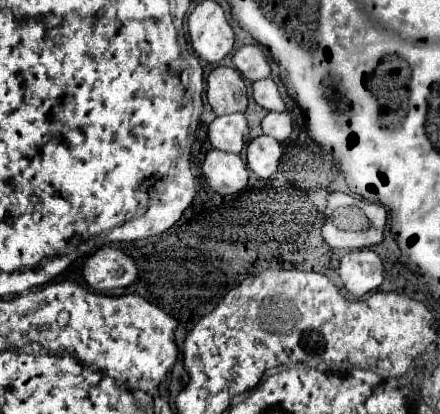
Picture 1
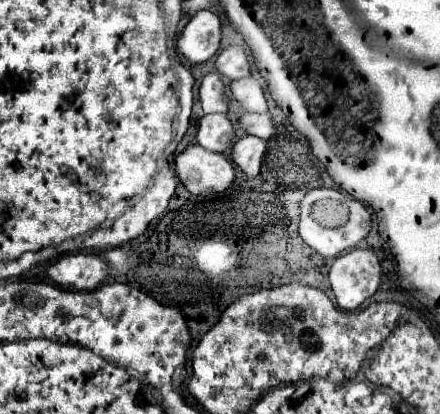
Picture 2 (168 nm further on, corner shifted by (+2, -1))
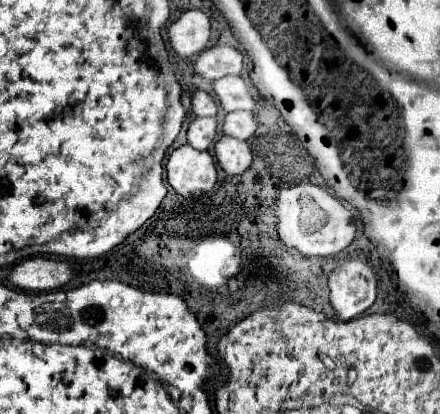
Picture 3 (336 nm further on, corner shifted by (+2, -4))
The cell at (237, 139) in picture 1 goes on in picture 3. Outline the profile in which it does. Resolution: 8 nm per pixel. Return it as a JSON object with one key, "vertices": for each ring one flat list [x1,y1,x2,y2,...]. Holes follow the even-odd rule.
{"vertices":[[196,118,188,128,188,144,196,150,210,150,216,142,218,122,216,118]]}

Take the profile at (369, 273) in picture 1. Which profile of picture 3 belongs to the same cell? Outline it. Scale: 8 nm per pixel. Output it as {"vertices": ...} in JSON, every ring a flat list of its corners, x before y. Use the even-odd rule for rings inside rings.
{"vertices":[[346,260,330,274,330,304,338,320,346,322,366,312,376,300,372,268,360,260]]}

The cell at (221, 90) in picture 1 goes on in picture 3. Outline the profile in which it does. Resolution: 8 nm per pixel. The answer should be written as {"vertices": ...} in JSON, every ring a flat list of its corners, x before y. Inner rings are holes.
{"vertices":[[196,90,192,96,192,112,196,116,216,116,216,102,208,92]]}

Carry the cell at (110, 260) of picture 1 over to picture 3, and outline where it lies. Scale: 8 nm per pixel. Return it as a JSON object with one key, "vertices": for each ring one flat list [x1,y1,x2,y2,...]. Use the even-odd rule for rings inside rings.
{"vertices":[[34,256,16,264,10,274,10,282,28,292,50,292,58,290,72,278,70,264,62,260,50,260,42,256]]}

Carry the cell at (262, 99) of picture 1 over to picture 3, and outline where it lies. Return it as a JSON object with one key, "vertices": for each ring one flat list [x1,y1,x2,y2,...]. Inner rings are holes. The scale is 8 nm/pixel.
{"vertices":[[224,76,212,84,214,94,220,100,220,106,226,112,234,110,254,110,256,102,250,96,244,80,240,76]]}

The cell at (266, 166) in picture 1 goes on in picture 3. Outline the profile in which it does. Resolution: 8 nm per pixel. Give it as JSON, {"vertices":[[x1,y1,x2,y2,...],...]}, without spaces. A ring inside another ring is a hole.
{"vertices":[[222,136,216,140,214,154,216,154,218,166,228,176,242,174,252,164,252,150,250,150,248,142,242,142,242,140,236,140,230,136]]}

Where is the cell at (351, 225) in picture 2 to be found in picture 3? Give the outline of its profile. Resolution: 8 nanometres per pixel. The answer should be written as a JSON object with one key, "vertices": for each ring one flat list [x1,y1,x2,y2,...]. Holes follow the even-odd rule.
{"vertices":[[300,182,292,188,278,188,274,204,276,232,286,246,296,248,304,256,332,256,344,250,354,240,354,224,350,210,332,198,326,190,312,182]]}

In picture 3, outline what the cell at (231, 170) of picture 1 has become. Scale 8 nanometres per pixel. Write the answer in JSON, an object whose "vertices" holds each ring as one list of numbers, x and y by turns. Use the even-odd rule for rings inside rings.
{"vertices":[[184,144,168,158,168,184,180,196,200,196,216,186,216,164,210,152,198,152]]}

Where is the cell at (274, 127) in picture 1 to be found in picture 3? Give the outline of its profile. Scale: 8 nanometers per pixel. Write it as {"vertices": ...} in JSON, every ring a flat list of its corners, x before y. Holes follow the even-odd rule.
{"vertices":[[246,110,226,114,224,124,222,124,222,132,226,136,232,136,232,138,238,138,238,140,252,138,254,132,256,132,256,128,258,128,258,124,254,120,254,114,246,112]]}

